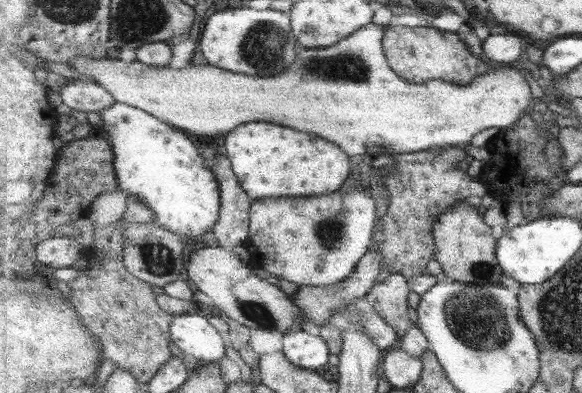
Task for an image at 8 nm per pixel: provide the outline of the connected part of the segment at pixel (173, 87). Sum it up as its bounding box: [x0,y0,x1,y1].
[66,23,532,157]

